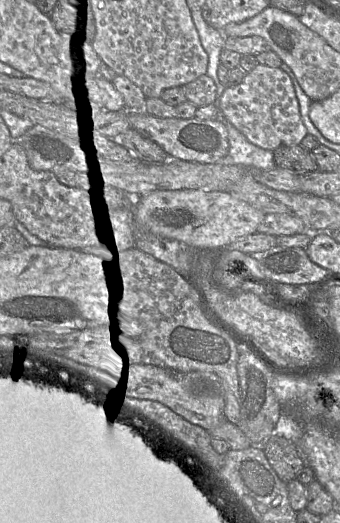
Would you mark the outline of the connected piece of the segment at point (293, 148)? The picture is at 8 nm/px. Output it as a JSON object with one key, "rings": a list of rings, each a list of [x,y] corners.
{"rings":[[[301,145],[280,146],[273,150],[275,167],[289,170],[298,176],[318,170],[310,151]]]}

